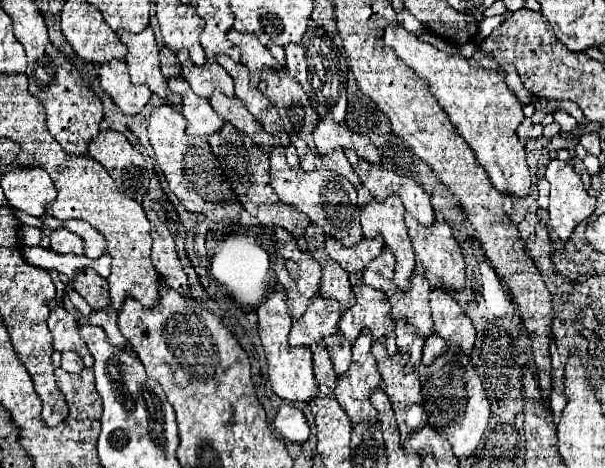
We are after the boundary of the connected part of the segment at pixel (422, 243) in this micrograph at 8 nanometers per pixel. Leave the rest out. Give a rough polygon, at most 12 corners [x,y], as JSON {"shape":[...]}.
{"shape":[[406,226],[424,272],[450,290],[466,284],[465,261],[452,228]]}

